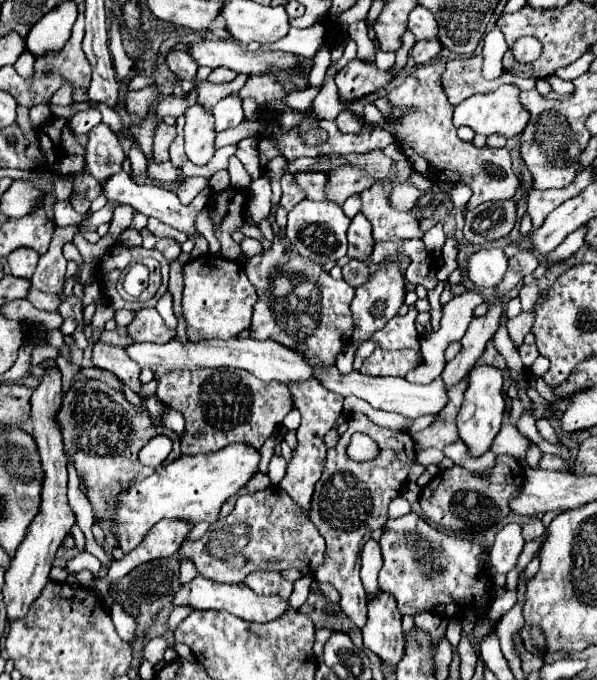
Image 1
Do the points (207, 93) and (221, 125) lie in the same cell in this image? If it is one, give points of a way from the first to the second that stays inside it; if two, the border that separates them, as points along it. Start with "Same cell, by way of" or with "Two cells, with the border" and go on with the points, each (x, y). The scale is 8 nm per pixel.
Two cells, with the border (212, 111), (213, 108), (216, 106), (216, 103), (218, 103), (220, 99), (224, 99), (224, 97), (230, 96), (233, 93), (237, 93)

